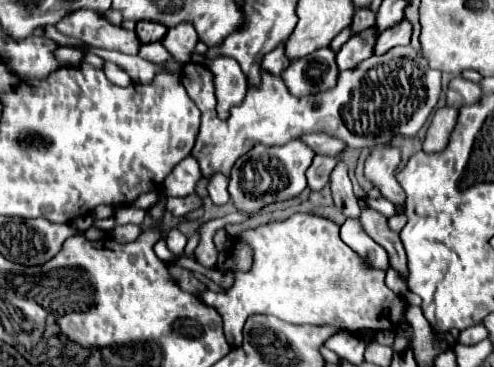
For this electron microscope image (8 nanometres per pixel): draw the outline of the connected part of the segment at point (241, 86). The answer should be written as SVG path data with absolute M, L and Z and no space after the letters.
M196 54L196 58L192 58L192 60L202 62L202 64L206 64L212 70L214 84L216 84L216 96L218 96L218 110L228 110L232 106L238 106L244 100L244 94L246 94L246 78L244 78L244 72L240 70L240 66L238 66L238 62L234 58L220 56L220 58L216 58L216 62L204 62Z

